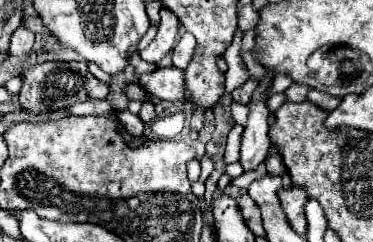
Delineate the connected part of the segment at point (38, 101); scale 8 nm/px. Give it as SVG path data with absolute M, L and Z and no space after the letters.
M42 62L20 72L22 90L18 94L20 106L30 114L48 114L62 108L68 108L76 102L84 102L88 98L105 99L108 86L92 76L84 62Z

